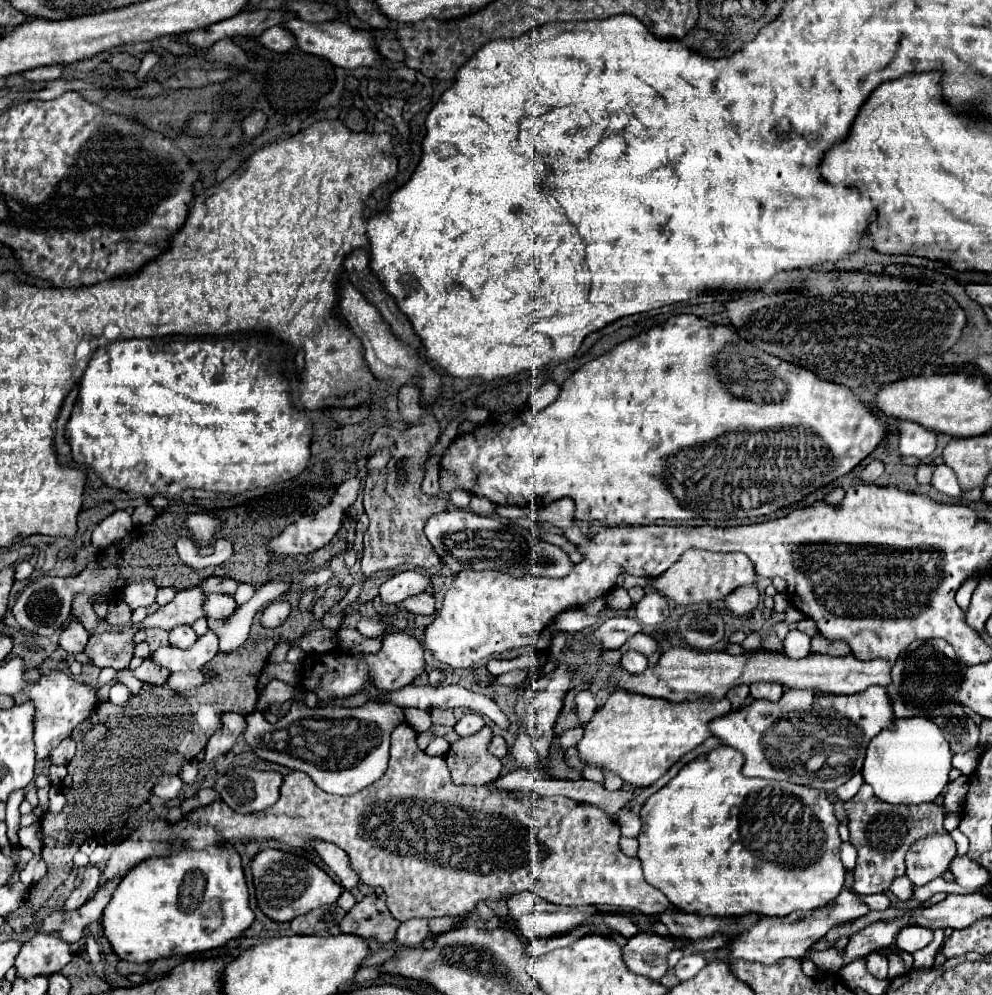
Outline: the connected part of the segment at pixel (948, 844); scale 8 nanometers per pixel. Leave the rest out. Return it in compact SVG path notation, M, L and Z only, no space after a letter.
M948 832L920 838L906 854L906 876L914 886L924 886L942 876L954 856L956 844Z

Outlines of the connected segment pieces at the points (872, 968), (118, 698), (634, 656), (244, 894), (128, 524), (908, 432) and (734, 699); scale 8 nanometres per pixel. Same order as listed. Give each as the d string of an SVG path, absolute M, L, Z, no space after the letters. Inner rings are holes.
M874 952L866 958L866 970L876 976L876 978L886 978L888 976L888 958L882 952Z
M114 684L114 686L110 688L110 702L112 702L112 704L124 704L128 698L130 698L130 690L128 690L126 686Z
M626 652L626 654L622 656L620 664L622 664L622 668L628 670L630 674L640 674L640 672L646 670L648 660L646 660L644 654L638 654L638 652Z
M232 844L210 846L204 850L182 848L170 858L150 858L134 868L114 890L108 906L102 912L104 936L114 954L126 962L154 962L170 956L188 956L226 946L228 940L238 938L254 922L248 906L248 886L240 856Z
M117 510L95 527L91 543L97 551L97 557L106 546L122 540L133 528L131 516L125 510Z
M908 420L900 422L900 452L902 452L902 456L928 458L936 450L936 438L938 438L936 432L924 428L920 424L914 424Z
M736 686L732 688L726 698L732 702L732 710L740 710L744 706L744 700L748 698L748 686Z

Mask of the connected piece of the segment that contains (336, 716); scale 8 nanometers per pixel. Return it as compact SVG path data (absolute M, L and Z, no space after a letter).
M294 700L290 712L276 724L266 722L260 712L248 714L242 736L260 760L306 772L324 792L346 796L382 778L388 764L390 734L404 722L404 708L396 704L366 702L354 708L334 704L308 708Z

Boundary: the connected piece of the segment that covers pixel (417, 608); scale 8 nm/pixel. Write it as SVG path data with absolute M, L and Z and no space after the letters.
M424 592L420 596L414 596L414 598L408 598L404 600L400 606L408 608L412 614L420 614L420 616L430 616L434 612L434 596Z

